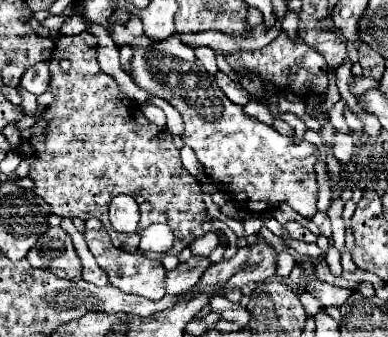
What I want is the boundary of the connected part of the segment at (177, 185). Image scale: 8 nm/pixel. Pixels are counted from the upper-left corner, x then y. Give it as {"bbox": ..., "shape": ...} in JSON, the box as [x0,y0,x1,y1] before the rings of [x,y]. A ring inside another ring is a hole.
{"bbox":[18,31,214,261],"shape":[[[90,31],[74,37],[62,35],[56,45],[58,55],[50,61],[54,101],[46,105],[30,129],[20,131],[18,153],[30,163],[28,177],[36,183],[34,193],[50,205],[54,215],[100,219],[112,235],[114,247],[136,253],[140,235],[116,233],[108,221],[110,201],[120,193],[130,195],[140,207],[140,231],[152,223],[166,223],[174,233],[170,251],[145,251],[144,255],[157,261],[166,255],[180,255],[192,241],[212,231],[214,217],[206,211],[199,182],[184,169],[170,131],[150,123],[140,107],[122,93],[116,79],[100,69],[96,61],[98,39]]]}

